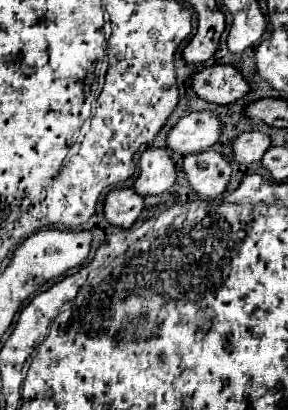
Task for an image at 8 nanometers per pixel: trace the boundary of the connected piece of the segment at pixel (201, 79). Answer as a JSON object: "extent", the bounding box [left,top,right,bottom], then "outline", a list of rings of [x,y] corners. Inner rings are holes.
{"extent":[190,64,250,104],"outline":[[[222,64],[194,72],[190,76],[190,88],[198,94],[198,98],[214,104],[236,102],[250,90],[236,68]]]}

